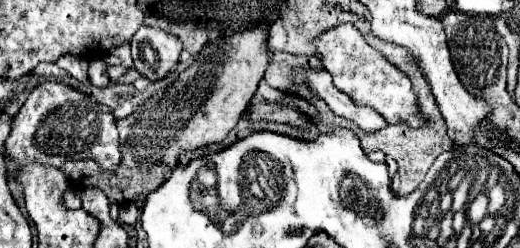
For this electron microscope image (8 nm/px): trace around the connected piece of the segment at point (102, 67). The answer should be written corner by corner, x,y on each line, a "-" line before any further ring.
102,59
90,61
88,77
90,77
90,83
96,85
96,87
106,87
106,85
110,85
110,79
108,79
108,73
106,73
106,63
104,63

